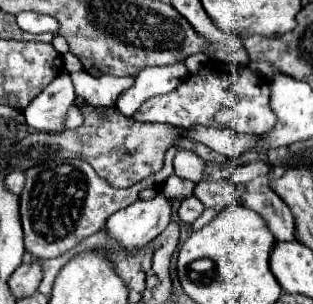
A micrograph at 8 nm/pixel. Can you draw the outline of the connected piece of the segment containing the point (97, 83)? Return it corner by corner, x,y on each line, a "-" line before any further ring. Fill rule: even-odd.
74,72
72,76
74,76
76,97
93,106
114,106
118,94
136,82
134,76
126,76
126,78
100,76
100,78
94,78
88,72

